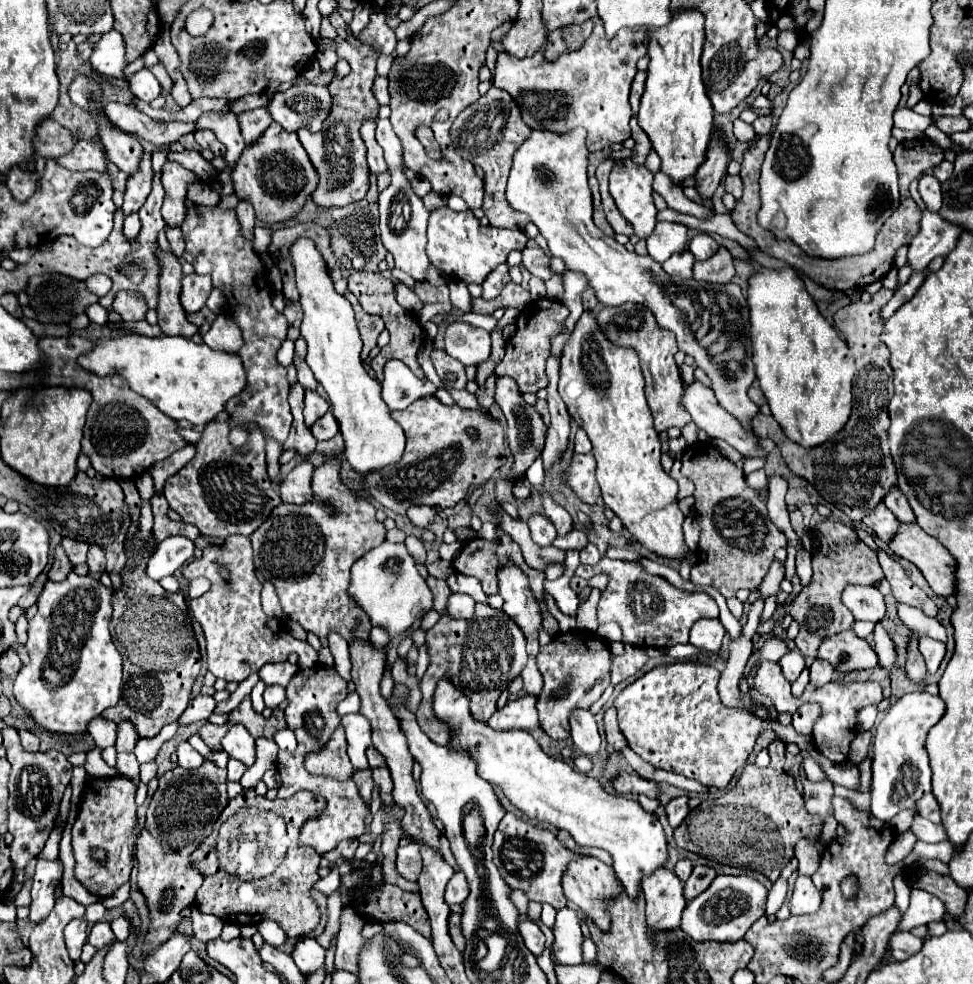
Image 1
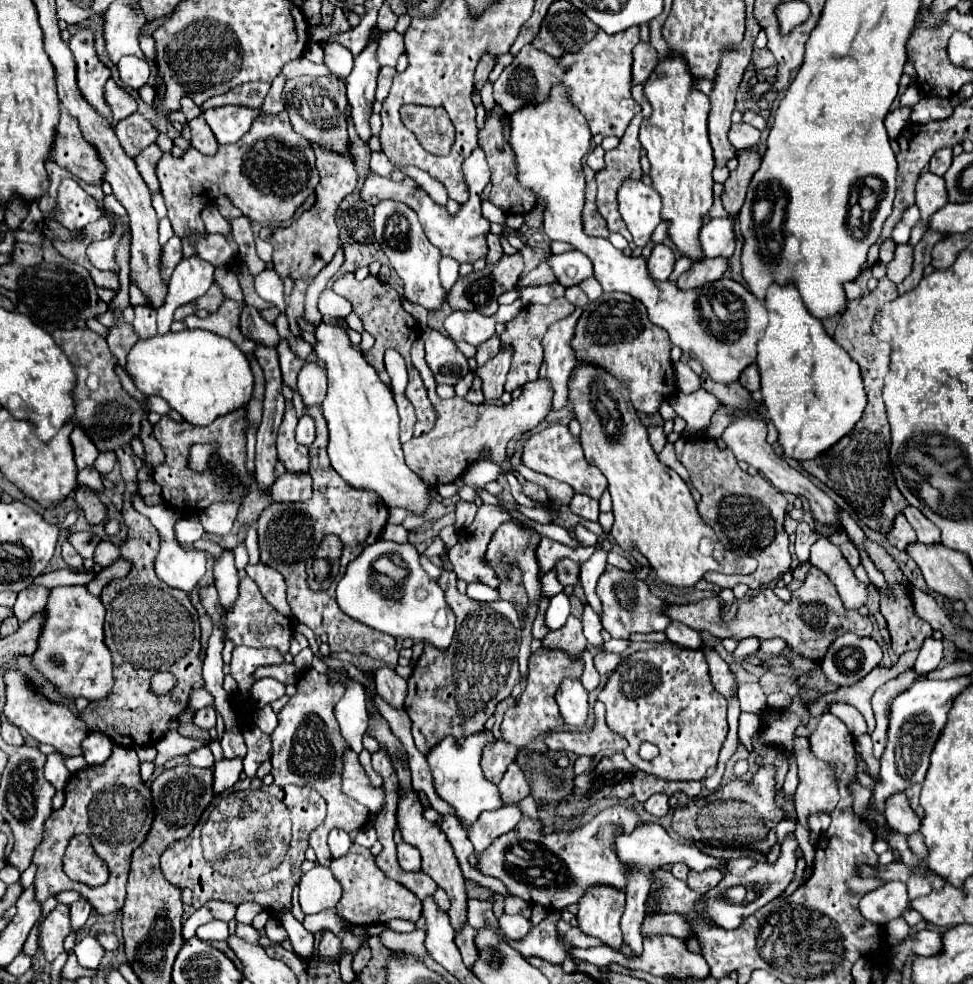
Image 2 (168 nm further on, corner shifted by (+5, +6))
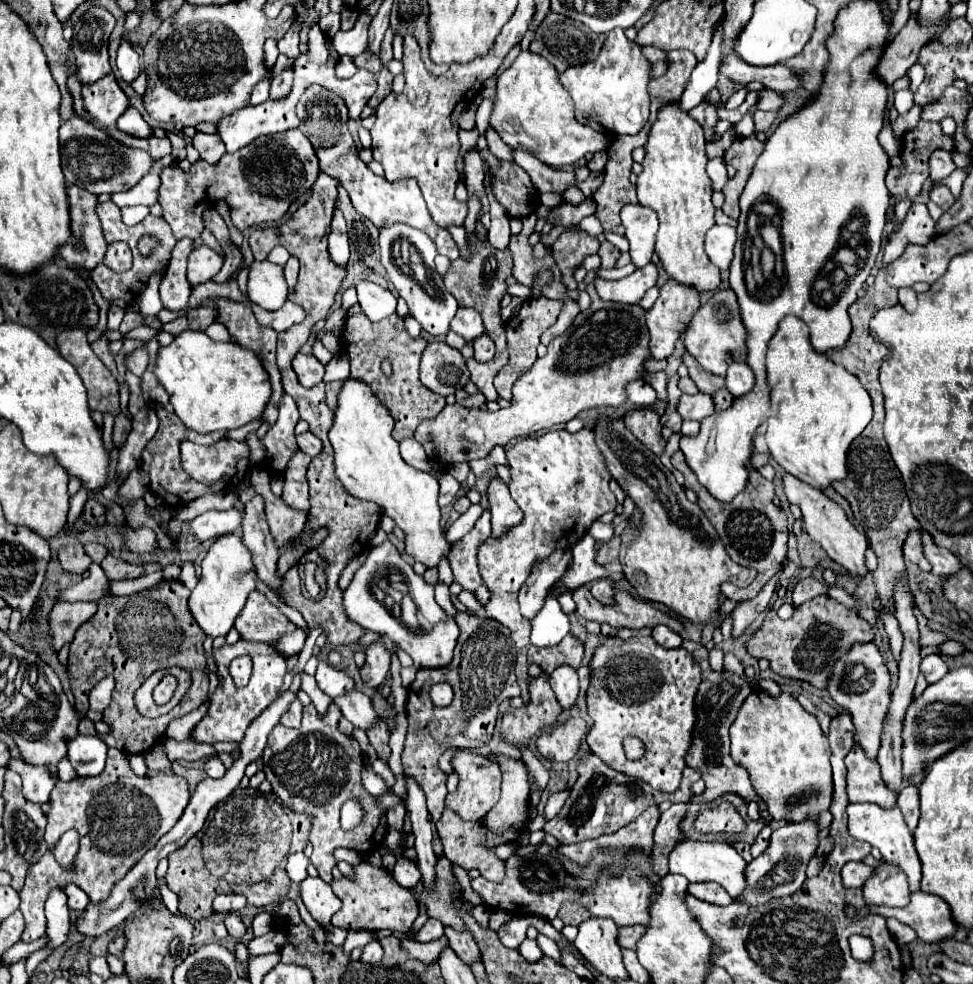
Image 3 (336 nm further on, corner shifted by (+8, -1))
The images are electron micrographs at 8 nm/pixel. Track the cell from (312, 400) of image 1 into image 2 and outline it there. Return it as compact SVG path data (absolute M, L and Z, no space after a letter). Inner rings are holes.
M305 362L299 372L299 394L303 398L303 404L321 404L325 400L327 392L327 374L325 368L321 368L317 362Z

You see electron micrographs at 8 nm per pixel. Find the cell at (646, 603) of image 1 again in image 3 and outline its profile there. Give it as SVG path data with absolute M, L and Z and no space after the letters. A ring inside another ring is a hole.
M600 579L590 587L590 593L594 599L598 599L604 605L614 605L614 585L610 579Z

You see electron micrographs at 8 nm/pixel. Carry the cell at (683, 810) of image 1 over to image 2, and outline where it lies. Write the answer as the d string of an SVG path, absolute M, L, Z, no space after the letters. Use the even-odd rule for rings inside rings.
M653 794L651 798L647 798L647 800L643 802L643 808L645 808L645 812L653 814L655 818L661 818L661 816L665 816L665 814L669 812L667 796L665 796L665 794Z

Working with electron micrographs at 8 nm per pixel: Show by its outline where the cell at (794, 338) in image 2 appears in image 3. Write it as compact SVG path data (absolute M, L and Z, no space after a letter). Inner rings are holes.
M786 315L778 325L776 335L768 343L766 375L772 391L770 391L770 417L768 417L766 443L772 459L780 463L786 473L792 473L794 477L810 483L816 489L822 489L830 487L832 481L846 477L848 447L870 423L872 401L856 375L848 373L842 365L830 361L828 355L814 351L808 335L810 331L806 323L802 323L794 315Z

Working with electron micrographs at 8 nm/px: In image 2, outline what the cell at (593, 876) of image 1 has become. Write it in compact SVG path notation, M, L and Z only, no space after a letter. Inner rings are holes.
M589 888L589 892L581 898L579 912L577 912L577 922L579 922L581 932L601 940L605 946L619 952L621 944L623 944L621 930L619 930L619 920L621 920L623 908L625 908L625 894L613 892L613 888Z

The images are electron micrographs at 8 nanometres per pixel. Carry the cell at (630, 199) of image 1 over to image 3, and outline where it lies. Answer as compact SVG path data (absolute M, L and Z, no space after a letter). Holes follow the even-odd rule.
M628 203L620 211L620 219L622 219L622 225L626 229L626 239L630 241L632 263L636 267L644 267L646 263L650 263L652 253L654 253L654 237L656 237L656 231L658 231L658 217L654 215L654 211L650 207L642 207L640 203Z

